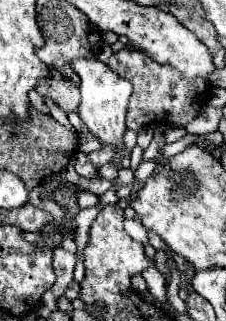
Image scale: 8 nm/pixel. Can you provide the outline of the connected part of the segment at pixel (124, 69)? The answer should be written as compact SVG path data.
M127 47L119 53L113 53L107 61L107 67L111 67L111 71L131 81L133 85L133 95L131 95L129 113L127 113L127 127L133 131L139 131L141 127L151 127L157 123L185 127L189 121L193 121L199 115L199 111L207 103L209 85L203 79L183 79L179 71L175 71L175 67L159 65L147 55L139 55L137 51L129 51Z

